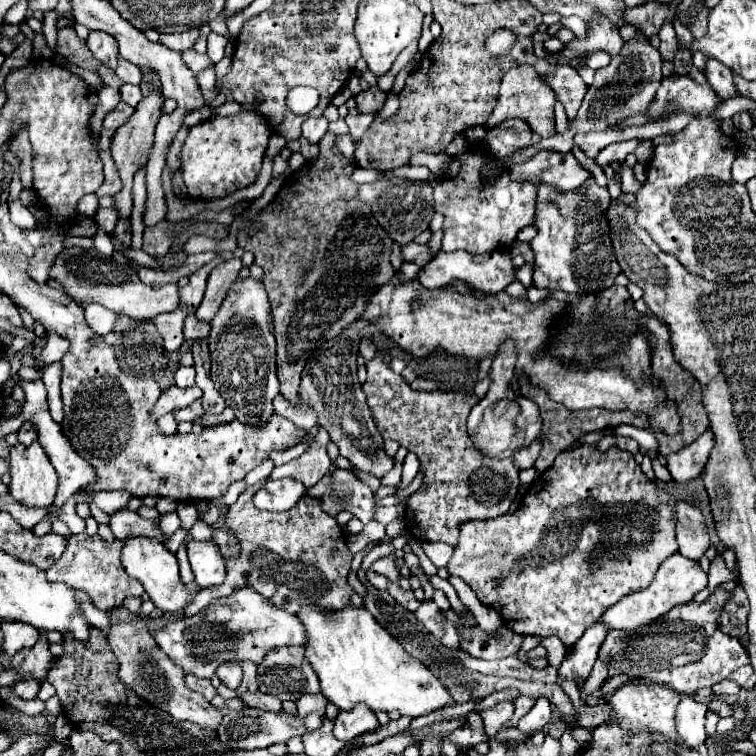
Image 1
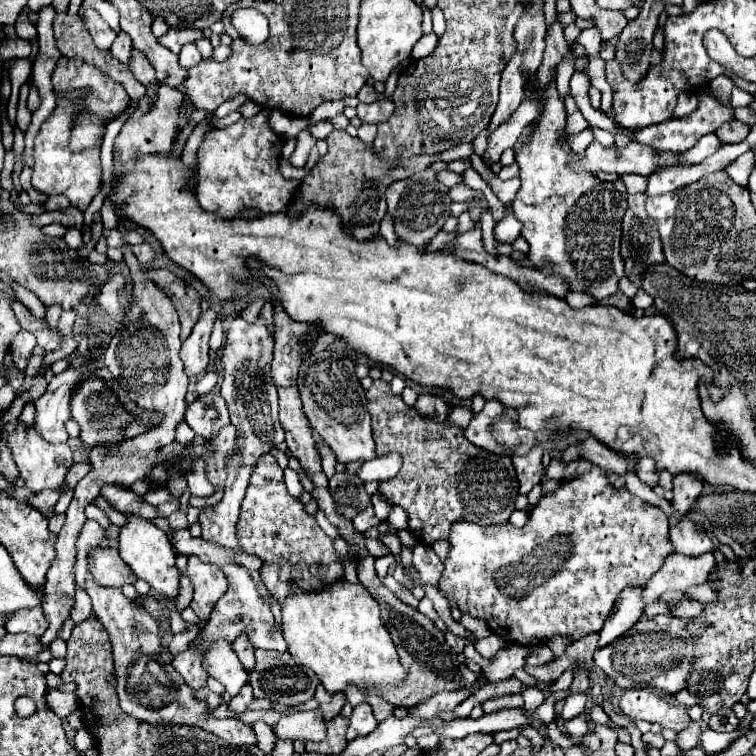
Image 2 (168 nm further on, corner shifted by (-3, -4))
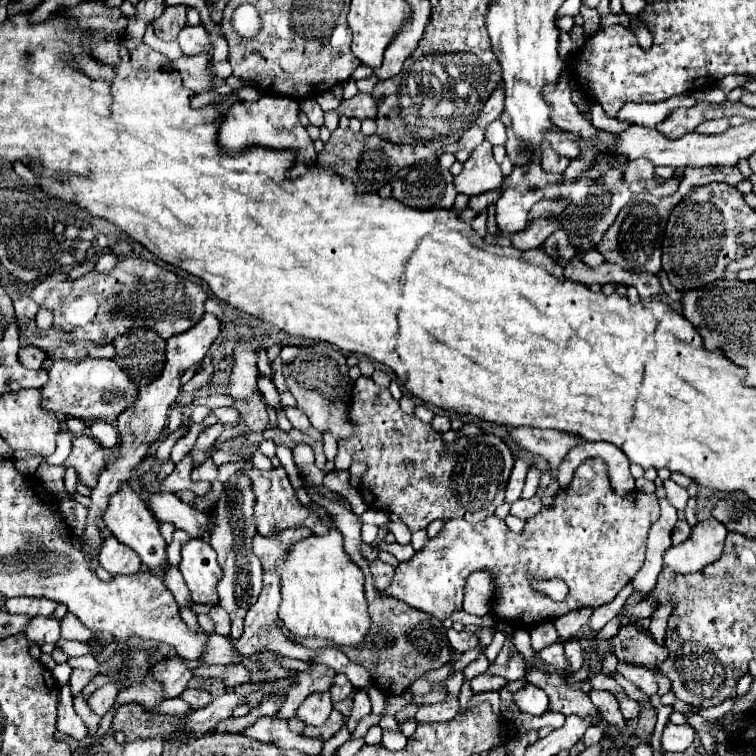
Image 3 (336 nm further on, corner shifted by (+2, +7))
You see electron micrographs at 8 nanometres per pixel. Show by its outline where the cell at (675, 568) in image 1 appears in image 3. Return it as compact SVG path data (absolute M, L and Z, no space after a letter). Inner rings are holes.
M701 520L697 526L693 526L689 540L681 542L679 546L671 546L663 554L663 566L673 568L673 572L679 574L699 572L705 564L715 562L721 556L725 536L727 528L719 520Z

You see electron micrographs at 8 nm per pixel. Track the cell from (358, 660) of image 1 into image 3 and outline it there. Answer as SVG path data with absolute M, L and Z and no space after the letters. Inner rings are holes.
M331 528L325 536L309 536L301 540L293 546L287 560L277 562L277 572L281 576L279 618L295 638L321 638L333 642L335 646L359 646L365 640L365 634L371 628L371 616L367 612L363 590L365 576L345 554L341 532L335 532L335 528Z

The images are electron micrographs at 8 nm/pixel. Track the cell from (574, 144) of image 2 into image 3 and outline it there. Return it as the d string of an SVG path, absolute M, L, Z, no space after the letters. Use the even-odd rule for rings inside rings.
M543 140L542 149L541 166L543 166L543 170L546 172L563 173L569 165L570 159L563 159L562 162L556 162L556 158L554 158L554 151L548 144L547 140Z

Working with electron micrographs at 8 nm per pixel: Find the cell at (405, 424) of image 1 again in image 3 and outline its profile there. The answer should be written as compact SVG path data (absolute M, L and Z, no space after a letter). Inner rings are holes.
M357 378L353 384L351 416L357 424L357 432L351 440L339 440L339 452L335 458L335 470L347 470L351 462L361 460L367 464L367 472L361 478L361 494L369 508L395 512L411 532L427 528L433 520L463 518L467 522L481 522L495 512L505 500L505 488L513 468L513 454L509 446L497 436L461 436L457 444L445 444L443 434L435 432L431 424L421 422L413 414L405 414L391 392L371 378Z

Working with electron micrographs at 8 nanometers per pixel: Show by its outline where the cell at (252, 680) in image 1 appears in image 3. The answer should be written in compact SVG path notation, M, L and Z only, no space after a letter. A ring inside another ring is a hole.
M233 474L229 482L225 482L225 490L215 506L219 524L209 536L209 544L219 556L219 566L223 568L223 578L217 584L219 592L219 606L229 612L231 616L231 634L229 638L237 638L243 632L243 620L249 610L257 602L257 596L261 592L261 562L255 560L255 554L249 552L251 538L255 534L253 524L253 502L255 496L249 486L249 478Z

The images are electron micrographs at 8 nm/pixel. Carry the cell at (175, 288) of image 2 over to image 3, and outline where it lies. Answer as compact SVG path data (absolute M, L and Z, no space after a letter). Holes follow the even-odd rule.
M121 258L109 274L91 270L73 282L67 282L63 274L55 274L39 282L29 296L41 308L53 312L55 328L69 332L73 338L91 340L97 346L109 344L129 328L153 328L169 340L189 330L203 316L203 302L207 300L207 292L201 286L143 258Z

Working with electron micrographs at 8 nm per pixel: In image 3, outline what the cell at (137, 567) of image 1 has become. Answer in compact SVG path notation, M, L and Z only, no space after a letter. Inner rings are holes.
M127 484L115 496L111 496L109 508L103 514L103 522L111 530L111 534L119 542L129 546L133 552L137 552L141 562L147 564L151 570L163 570L165 568L165 560L167 560L165 548L167 548L167 542L163 540L163 536L159 532L159 522L155 520L153 512L143 504L139 494L135 490L131 490Z

